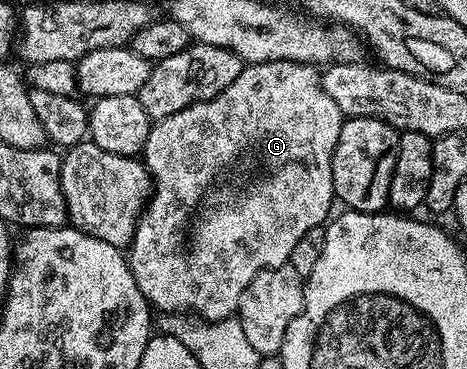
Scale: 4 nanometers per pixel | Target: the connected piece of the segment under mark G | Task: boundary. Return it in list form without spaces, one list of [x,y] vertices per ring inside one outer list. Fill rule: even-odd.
[[[270,60],[245,66],[242,74],[238,74],[238,78],[234,78],[234,82],[230,82],[230,86],[226,86],[226,90],[222,90],[222,94],[212,100],[191,104],[186,106],[186,110],[178,110],[178,114],[170,114],[155,121],[142,153],[142,163],[152,176],[152,195],[144,205],[144,213],[140,215],[140,221],[132,234],[132,243],[126,249],[128,265],[138,282],[138,290],[142,290],[149,305],[160,314],[191,314],[207,321],[235,317],[246,286],[254,282],[257,274],[267,268],[277,268],[288,263],[298,238],[302,238],[306,230],[321,227],[329,219],[328,211],[336,200],[332,177],[334,146],[338,146],[338,134],[345,119],[338,102],[334,102],[334,98],[326,94],[322,72],[317,65],[299,64],[290,60]]]

